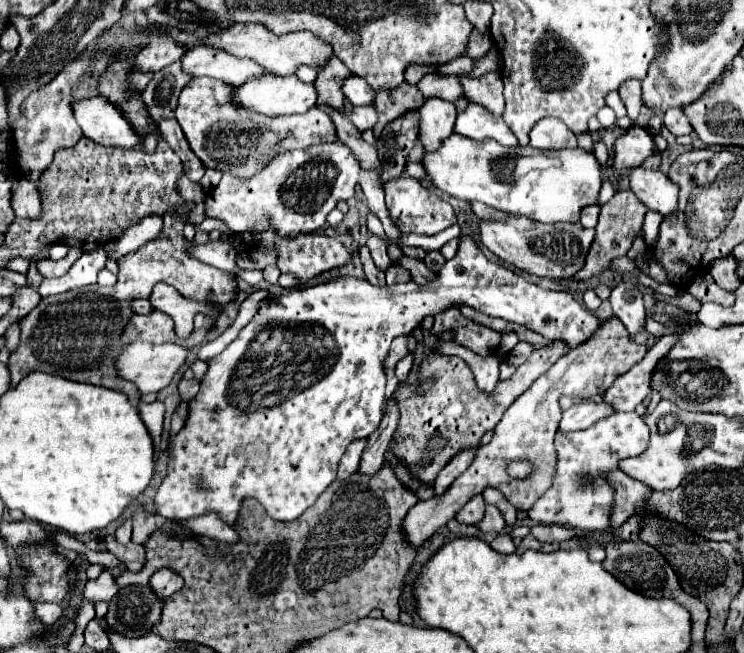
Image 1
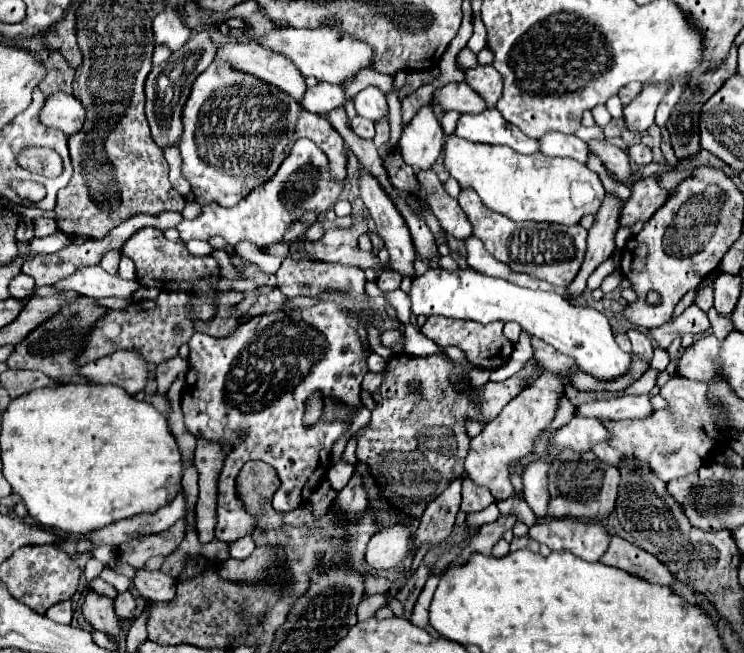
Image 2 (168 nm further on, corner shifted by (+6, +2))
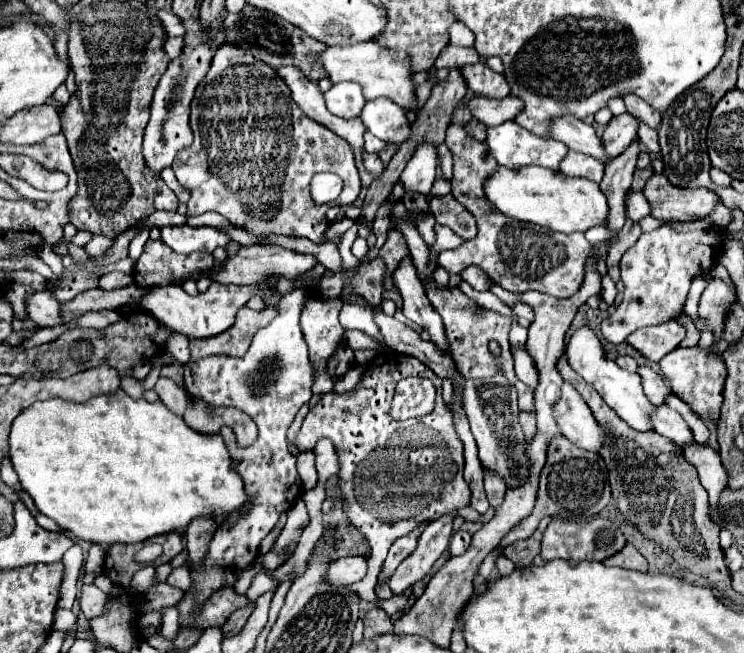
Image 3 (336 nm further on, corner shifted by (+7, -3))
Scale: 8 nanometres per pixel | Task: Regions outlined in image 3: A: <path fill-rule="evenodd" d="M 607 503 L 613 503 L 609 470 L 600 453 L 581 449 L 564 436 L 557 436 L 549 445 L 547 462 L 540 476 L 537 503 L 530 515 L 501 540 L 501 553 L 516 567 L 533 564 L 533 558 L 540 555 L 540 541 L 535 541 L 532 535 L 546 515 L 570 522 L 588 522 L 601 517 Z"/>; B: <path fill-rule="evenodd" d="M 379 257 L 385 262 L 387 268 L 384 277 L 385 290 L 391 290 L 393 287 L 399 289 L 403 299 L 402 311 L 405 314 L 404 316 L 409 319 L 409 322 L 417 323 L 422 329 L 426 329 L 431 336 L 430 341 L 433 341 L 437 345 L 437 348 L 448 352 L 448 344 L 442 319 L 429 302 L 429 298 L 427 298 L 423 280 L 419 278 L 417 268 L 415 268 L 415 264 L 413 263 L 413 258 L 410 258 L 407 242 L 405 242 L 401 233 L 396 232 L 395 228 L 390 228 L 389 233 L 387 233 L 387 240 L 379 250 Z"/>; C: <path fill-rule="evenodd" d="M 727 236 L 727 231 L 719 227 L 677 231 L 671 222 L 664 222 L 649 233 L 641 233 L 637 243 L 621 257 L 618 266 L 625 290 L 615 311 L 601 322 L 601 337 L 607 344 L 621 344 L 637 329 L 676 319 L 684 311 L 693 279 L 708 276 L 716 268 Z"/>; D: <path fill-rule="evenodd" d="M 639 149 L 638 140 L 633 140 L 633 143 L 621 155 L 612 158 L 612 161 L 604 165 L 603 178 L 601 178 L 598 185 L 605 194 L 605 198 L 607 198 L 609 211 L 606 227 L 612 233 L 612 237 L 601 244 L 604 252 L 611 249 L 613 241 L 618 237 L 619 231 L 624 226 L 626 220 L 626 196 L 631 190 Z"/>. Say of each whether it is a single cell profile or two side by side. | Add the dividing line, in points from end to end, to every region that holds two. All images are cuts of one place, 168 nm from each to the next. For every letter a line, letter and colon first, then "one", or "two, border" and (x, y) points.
A: two, border (531, 538), (516, 540), (501, 549)
B: two, border (409, 256), (405, 256), (392, 271), (391, 280), (394, 286)
C: one
D: one

